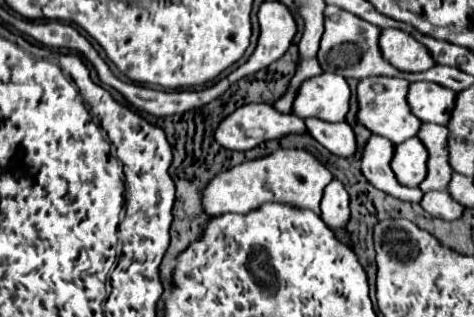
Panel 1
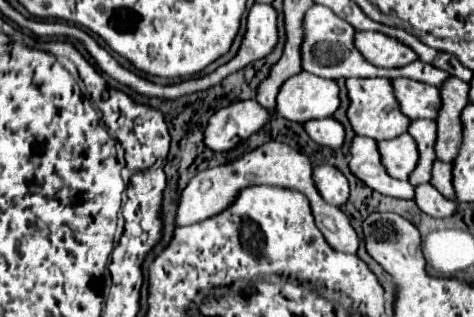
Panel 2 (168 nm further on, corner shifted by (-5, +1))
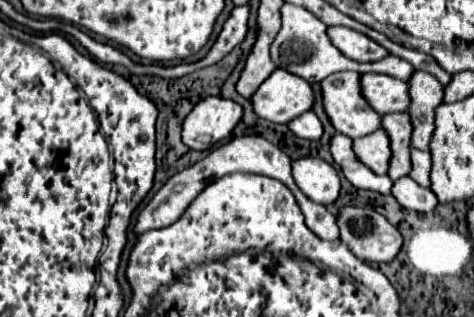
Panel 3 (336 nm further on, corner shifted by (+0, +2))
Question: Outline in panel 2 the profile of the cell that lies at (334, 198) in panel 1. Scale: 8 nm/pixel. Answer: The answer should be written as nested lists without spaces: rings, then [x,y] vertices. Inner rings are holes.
[[[317,165],[313,169],[313,181],[321,197],[331,205],[341,207],[349,199],[349,183],[345,175],[331,165]]]

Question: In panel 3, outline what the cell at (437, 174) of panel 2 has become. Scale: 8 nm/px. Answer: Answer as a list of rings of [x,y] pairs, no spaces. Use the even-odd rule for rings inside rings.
[[[412,150],[412,172],[410,178],[416,180],[420,186],[430,188],[430,154],[422,150]]]

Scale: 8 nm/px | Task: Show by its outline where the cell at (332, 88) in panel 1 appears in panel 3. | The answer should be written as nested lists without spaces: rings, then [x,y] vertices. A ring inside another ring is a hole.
[[[278,68],[260,84],[252,102],[260,118],[276,124],[288,124],[296,116],[310,112],[316,98],[310,82]]]

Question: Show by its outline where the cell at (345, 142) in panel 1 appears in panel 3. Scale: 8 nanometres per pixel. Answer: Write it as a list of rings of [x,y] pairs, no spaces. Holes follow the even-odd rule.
[[[306,112],[298,118],[294,118],[292,122],[288,122],[288,128],[298,136],[298,138],[306,138],[306,140],[320,140],[324,134],[322,122],[318,120],[318,116],[314,112]]]

